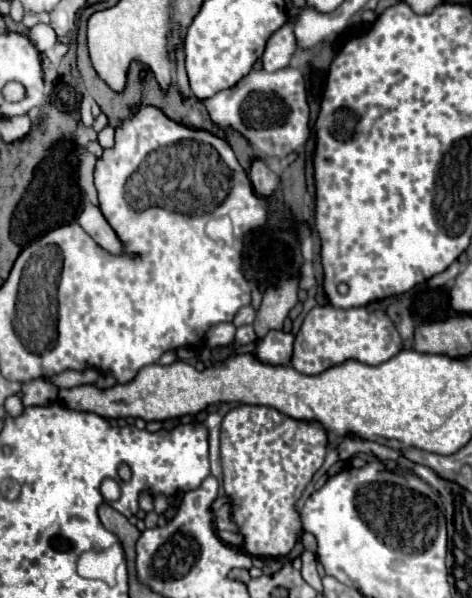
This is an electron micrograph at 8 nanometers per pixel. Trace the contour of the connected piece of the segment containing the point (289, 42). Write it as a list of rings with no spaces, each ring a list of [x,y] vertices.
[[[285,24],[269,38],[267,48],[261,56],[263,68],[267,72],[287,68],[295,52],[297,52],[297,38],[293,34],[293,24]]]

